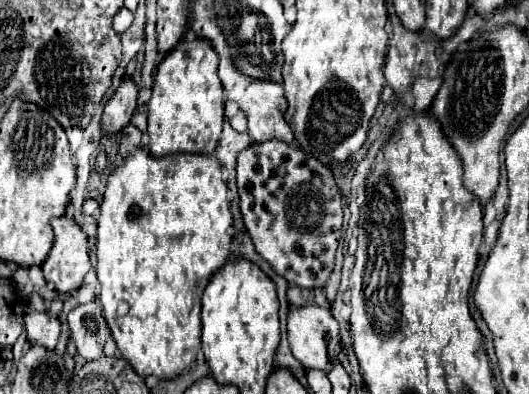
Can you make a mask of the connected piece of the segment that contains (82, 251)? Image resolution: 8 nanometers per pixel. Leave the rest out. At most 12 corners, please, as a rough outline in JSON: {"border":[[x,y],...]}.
{"border":[[69,216],[53,218],[55,242],[41,264],[59,292],[91,270],[87,236]]}

